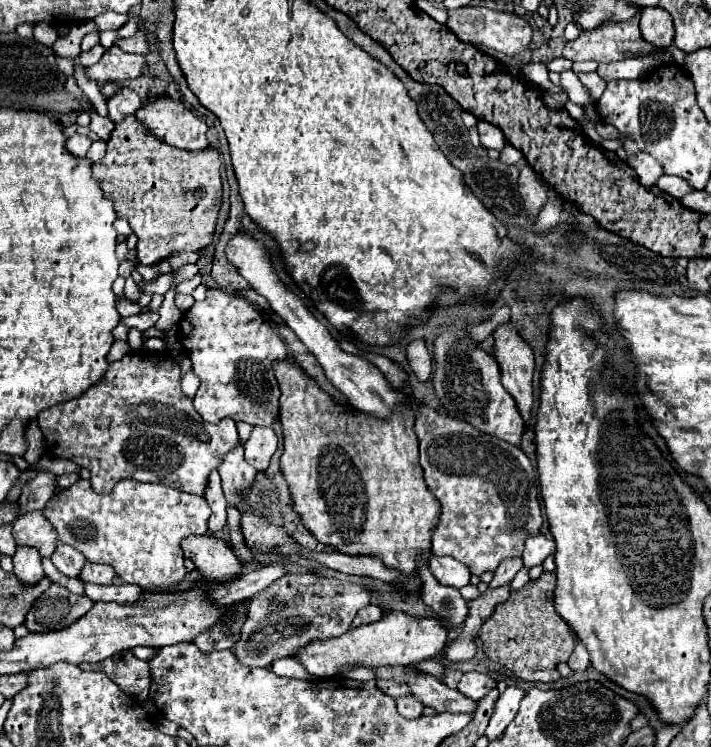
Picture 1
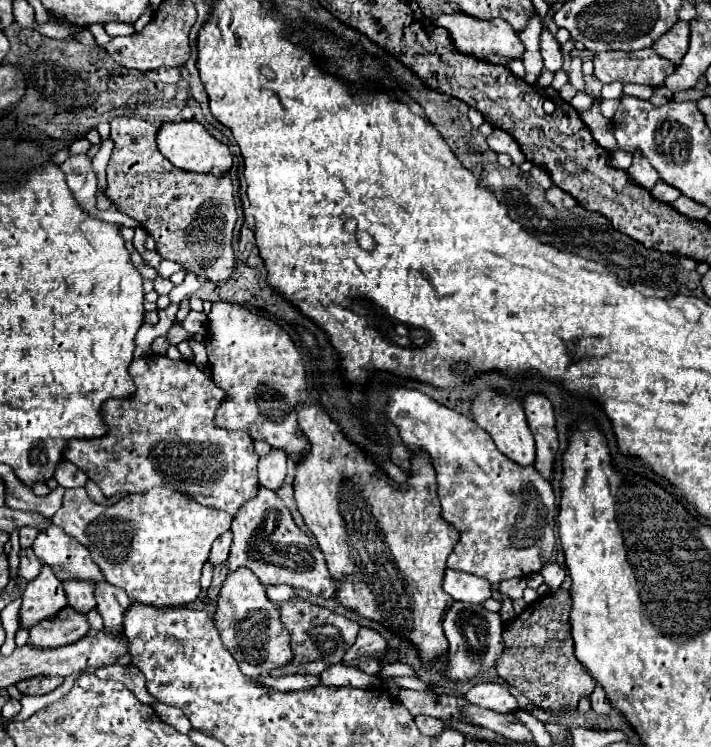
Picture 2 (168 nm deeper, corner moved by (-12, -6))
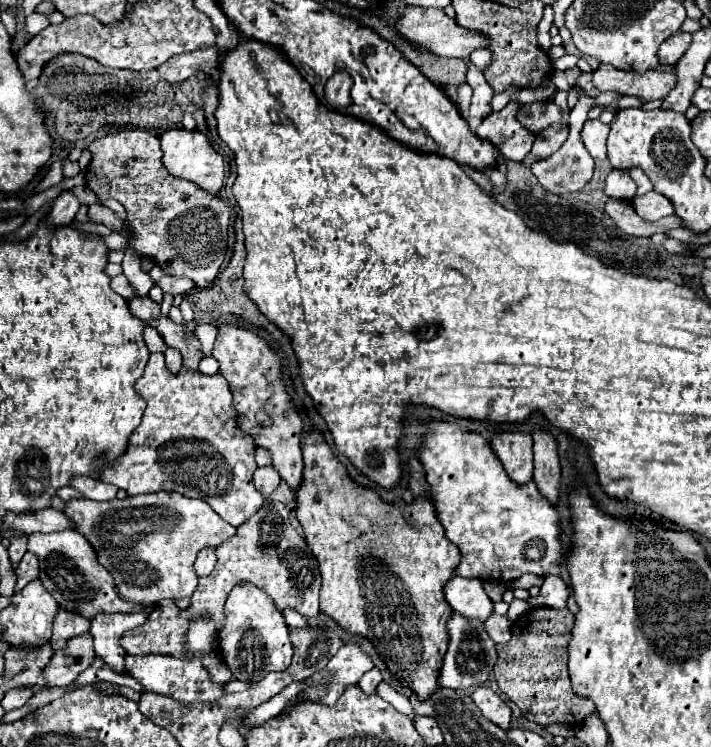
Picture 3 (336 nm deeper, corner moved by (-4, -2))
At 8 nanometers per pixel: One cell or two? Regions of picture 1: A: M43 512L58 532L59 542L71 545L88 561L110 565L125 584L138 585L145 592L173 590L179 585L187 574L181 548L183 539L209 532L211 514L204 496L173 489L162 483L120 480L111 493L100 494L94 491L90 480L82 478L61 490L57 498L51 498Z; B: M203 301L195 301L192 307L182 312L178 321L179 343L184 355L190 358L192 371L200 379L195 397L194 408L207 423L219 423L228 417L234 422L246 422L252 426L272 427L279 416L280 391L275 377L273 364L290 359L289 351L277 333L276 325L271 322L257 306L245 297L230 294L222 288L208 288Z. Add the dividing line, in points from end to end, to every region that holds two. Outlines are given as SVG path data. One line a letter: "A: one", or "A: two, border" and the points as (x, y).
A: one
B: one

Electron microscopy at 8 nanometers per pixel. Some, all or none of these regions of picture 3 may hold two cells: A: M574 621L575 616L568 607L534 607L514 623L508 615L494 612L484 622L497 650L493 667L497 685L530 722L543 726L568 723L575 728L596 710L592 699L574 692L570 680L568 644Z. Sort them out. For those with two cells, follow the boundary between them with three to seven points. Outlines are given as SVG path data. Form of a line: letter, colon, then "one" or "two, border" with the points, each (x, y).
A: two, border (513, 623), (510, 626), (509, 639), (506, 642), (495, 644)

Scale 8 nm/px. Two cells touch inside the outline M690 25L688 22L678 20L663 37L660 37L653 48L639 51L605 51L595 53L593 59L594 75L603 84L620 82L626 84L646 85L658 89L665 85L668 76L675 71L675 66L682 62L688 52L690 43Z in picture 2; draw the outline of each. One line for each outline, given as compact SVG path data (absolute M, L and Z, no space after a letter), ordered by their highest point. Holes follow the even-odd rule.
M678 20L668 33L656 41L653 45L654 51L660 55L660 58L668 59L668 62L678 66L688 52L690 32L689 23Z
M654 48L639 51L605 51L593 57L594 75L603 84L620 82L658 89L665 85L675 65L660 58Z

